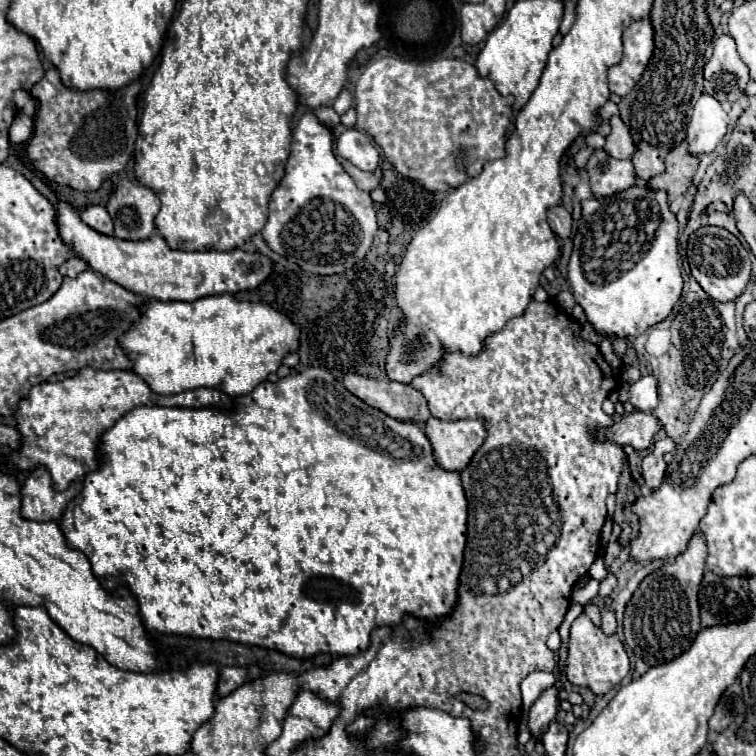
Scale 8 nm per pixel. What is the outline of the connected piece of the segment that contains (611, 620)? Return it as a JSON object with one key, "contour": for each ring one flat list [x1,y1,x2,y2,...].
{"contour":[[602,610,602,630,606,634,614,634,616,632,616,616,614,616,614,610]]}

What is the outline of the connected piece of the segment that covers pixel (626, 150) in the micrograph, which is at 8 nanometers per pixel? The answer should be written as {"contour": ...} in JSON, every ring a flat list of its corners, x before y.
{"contour":[[620,116,610,118,610,126,612,126,612,132,606,136,604,152,608,152,612,158,632,158,636,146,628,132,628,126,620,120]]}

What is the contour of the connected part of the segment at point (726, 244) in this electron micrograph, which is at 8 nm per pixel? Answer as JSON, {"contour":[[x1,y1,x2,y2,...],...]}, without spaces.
{"contour":[[704,226,704,228,698,228,696,232,692,232,692,236,688,238,686,256,688,256,688,264,690,264,690,270,692,270,692,276,696,278,696,282,704,288,704,292,710,298,714,298,718,302,736,300,744,292,744,288,750,280,748,252,740,244,740,240,724,228]]}

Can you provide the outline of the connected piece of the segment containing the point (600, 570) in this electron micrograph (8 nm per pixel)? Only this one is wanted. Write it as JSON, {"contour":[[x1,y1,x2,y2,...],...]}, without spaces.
{"contour":[[598,556,596,558,594,563,590,567,590,570,588,571,588,573,592,578,594,578,598,581,603,580,607,576,608,571,604,564,604,560,601,556]]}

